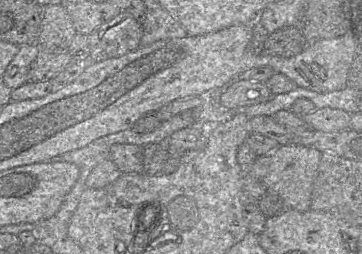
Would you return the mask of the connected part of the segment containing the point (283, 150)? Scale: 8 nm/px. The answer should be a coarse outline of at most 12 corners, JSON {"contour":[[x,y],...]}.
{"contour":[[290,143],[244,171],[307,211],[321,152]]}

